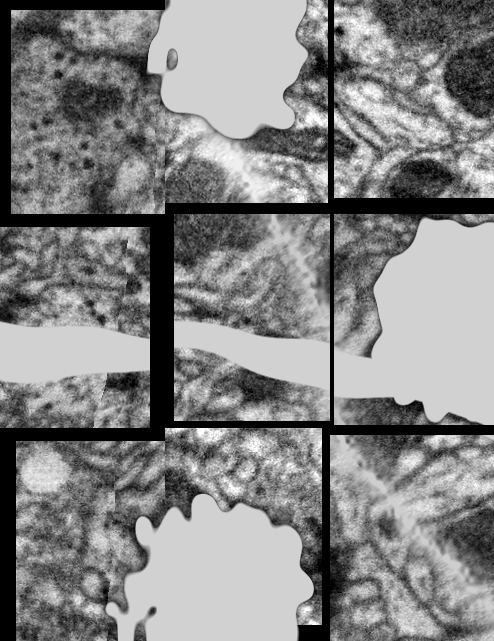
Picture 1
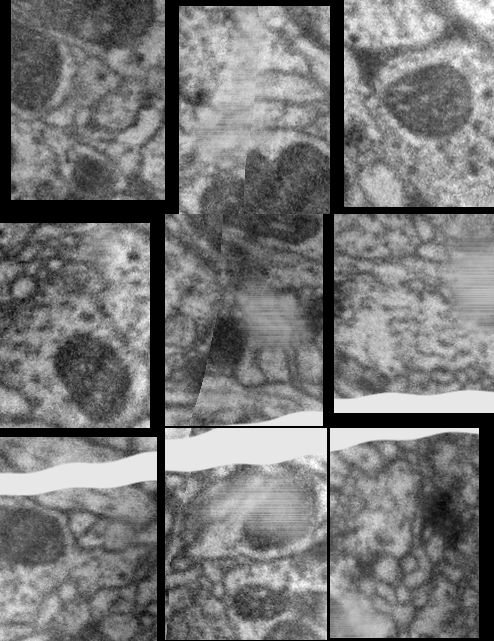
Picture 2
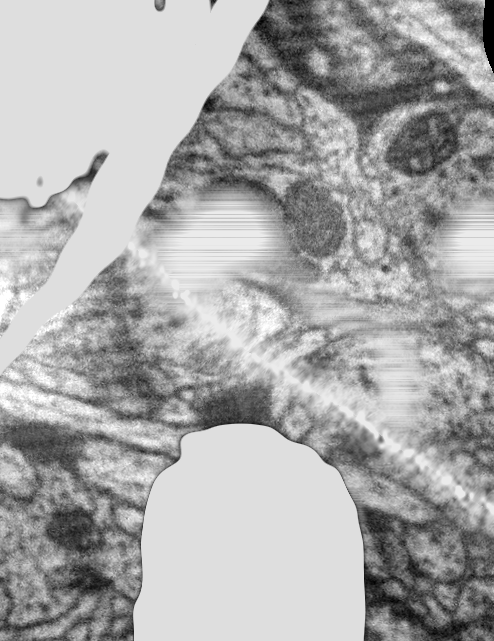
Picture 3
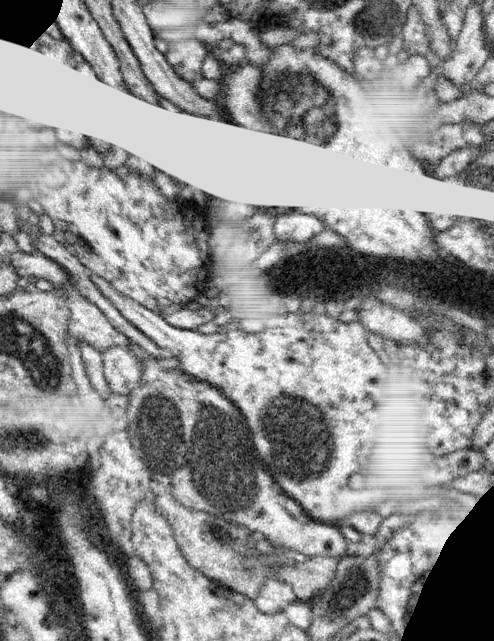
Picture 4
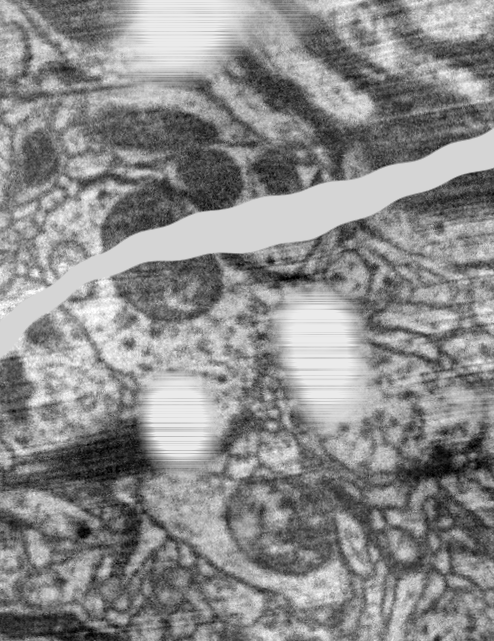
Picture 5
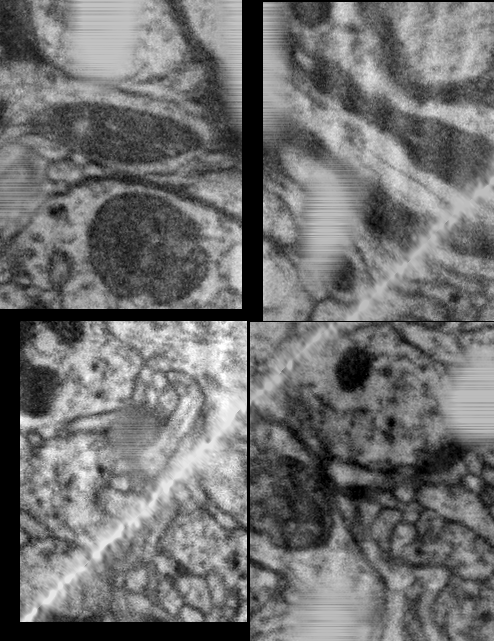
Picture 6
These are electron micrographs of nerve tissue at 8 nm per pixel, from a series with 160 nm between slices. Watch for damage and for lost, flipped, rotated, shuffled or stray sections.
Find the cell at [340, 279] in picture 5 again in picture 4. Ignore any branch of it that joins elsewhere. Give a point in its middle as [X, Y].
[120, 370]

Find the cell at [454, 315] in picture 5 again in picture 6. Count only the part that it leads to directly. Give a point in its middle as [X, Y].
[396, 306]

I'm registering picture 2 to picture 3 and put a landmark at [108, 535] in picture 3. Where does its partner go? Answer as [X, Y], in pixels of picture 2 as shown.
[69, 544]

